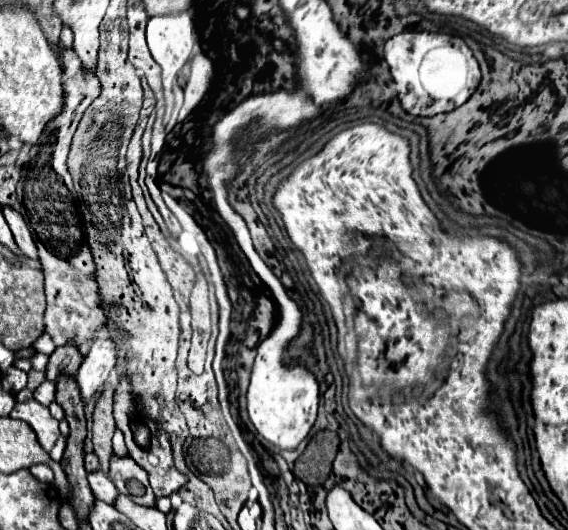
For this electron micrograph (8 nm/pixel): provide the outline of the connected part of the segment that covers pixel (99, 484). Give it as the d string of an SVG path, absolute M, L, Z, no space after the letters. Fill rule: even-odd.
M103 471L89 473L89 485L91 485L91 491L97 499L101 499L109 505L115 505L115 499L119 497L119 491L115 489L113 481Z

